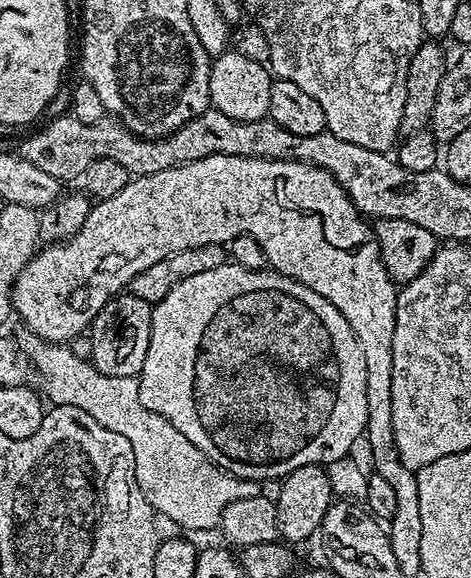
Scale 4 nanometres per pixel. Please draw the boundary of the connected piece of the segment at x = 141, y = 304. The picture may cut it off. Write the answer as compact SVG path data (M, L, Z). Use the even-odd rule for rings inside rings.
M123 291L94 316L88 330L92 341L90 361L100 375L137 378L144 367L144 355L148 355L153 314L154 305L151 302L136 299L129 291Z

